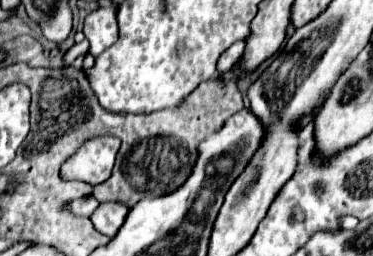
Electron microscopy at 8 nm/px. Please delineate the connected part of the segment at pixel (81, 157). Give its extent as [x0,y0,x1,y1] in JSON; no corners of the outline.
[62,137,120,184]

